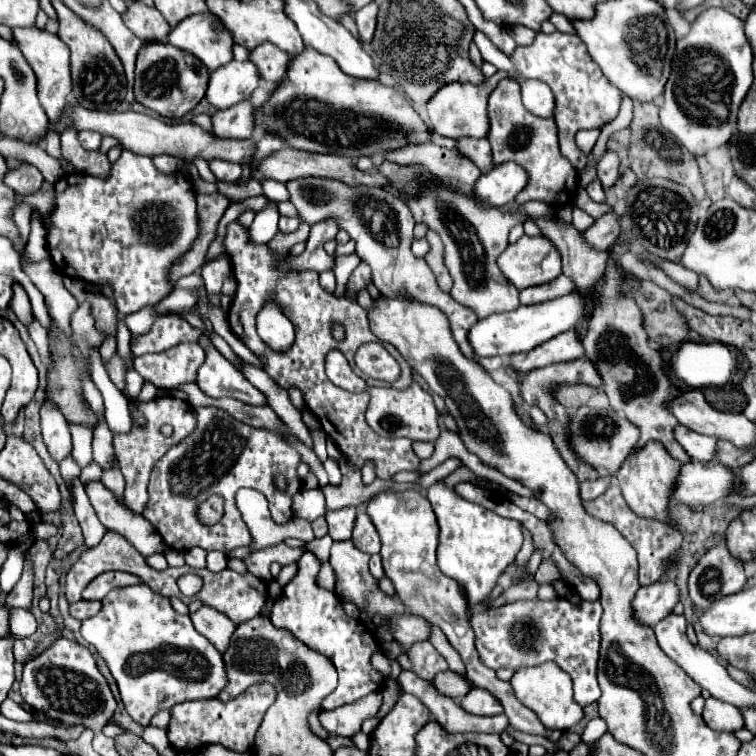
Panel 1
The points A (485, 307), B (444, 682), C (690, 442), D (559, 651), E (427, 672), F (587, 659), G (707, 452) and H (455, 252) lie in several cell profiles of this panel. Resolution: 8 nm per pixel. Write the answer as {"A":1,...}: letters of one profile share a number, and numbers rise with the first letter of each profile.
{"A":1,"B":2,"C":3,"D":4,"E":5,"F":4,"G":3,"H":1}

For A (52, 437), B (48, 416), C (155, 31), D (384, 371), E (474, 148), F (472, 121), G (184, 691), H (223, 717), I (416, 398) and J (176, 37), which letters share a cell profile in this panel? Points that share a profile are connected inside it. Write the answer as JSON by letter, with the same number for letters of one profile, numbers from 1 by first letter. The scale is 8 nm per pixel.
{"A":1,"B":1,"C":2,"D":3,"E":4,"F":5,"G":6,"H":7,"I":8,"J":9}

